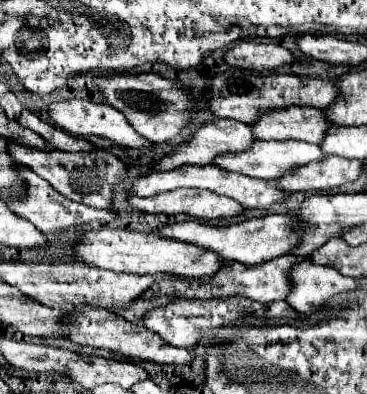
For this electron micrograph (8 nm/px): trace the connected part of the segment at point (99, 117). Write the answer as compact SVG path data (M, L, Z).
M72 99L64 105L56 105L52 107L50 111L50 117L52 121L62 127L64 131L68 131L70 135L76 135L76 137L92 137L92 135L98 135L98 137L104 137L104 139L110 139L114 145L120 145L120 147L130 147L130 149L152 149L152 143L148 143L148 139L144 139L142 135L136 135L134 127L128 123L128 119L124 119L124 115L120 115L120 111L116 111L114 107L110 105L96 105L94 101L90 99Z

